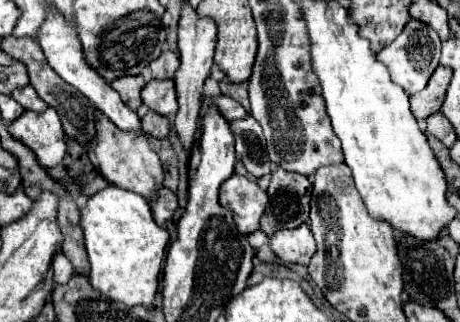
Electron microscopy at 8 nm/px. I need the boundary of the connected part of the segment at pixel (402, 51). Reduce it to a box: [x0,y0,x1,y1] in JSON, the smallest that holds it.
[376,20,440,96]

